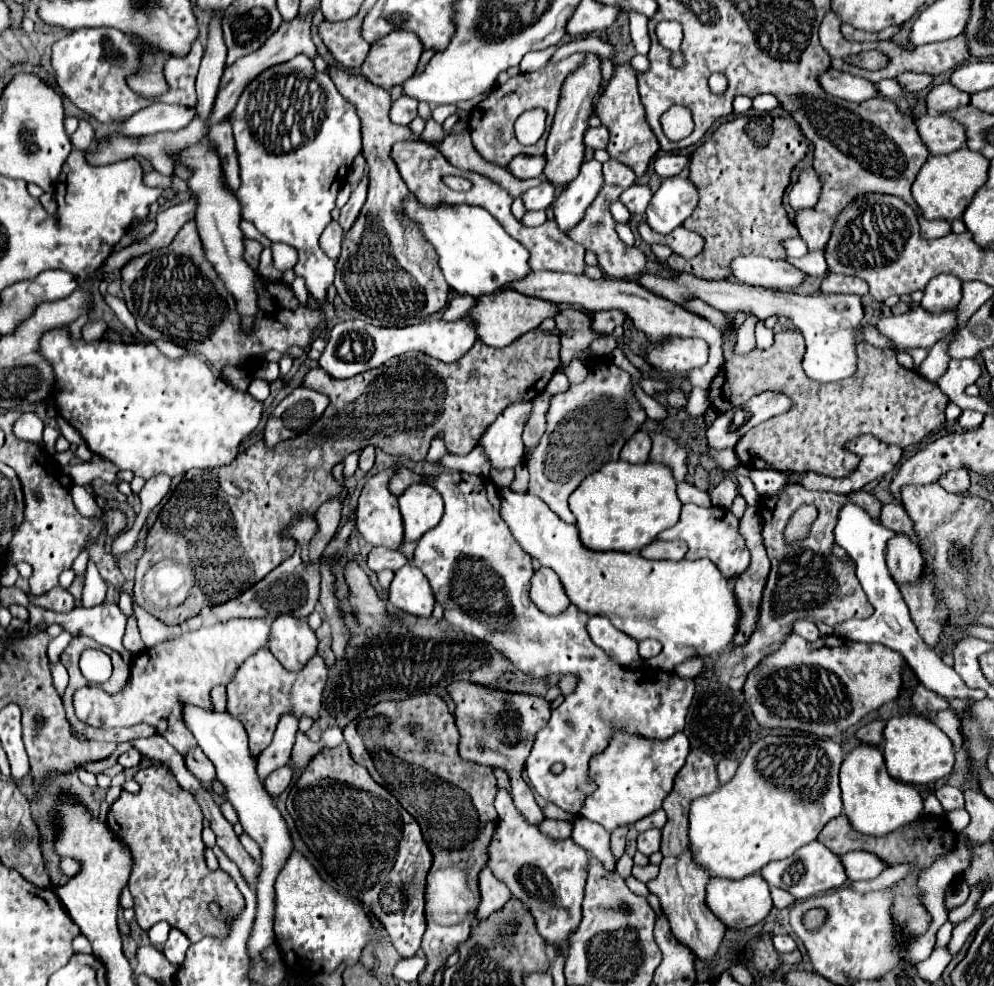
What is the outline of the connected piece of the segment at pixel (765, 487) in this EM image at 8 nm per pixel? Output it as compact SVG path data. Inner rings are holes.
M752 470L750 478L752 478L754 488L760 496L780 494L786 488L786 484L790 484L788 474L776 472L776 470Z

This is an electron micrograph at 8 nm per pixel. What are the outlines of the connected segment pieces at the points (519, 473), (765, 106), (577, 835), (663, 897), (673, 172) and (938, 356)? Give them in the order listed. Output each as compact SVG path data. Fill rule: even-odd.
M520 464L518 468L516 468L516 480L512 482L512 490L526 490L526 486L528 486L528 468L526 468L526 464Z
M762 94L754 98L754 110L758 112L772 112L778 106L778 100L772 94Z
M578 816L574 820L574 830L572 830L572 838L578 846L586 848L592 852L592 856L596 860L602 862L602 866L608 870L608 872L614 872L616 870L616 858L610 850L610 834L596 822L588 822L586 818Z
M692 750L686 760L686 766L676 776L674 790L664 800L664 810L668 814L668 822L662 828L662 848L660 848L664 860L660 864L658 876L646 884L648 890L660 898L672 934L682 944L686 944L698 958L706 958L706 960L716 954L726 926L706 906L706 884L710 880L710 874L706 872L706 868L698 868L698 864L694 864L694 858L690 856L690 840L686 832L688 832L688 810L692 800L696 800L698 796L706 796L716 788L718 788L718 778L716 778L714 760L706 752Z
M662 154L654 162L654 172L662 178L678 176L684 170L686 162L688 162L688 158L682 156L682 154Z
M950 334L950 336L944 338L944 340L940 340L938 344L934 344L934 346L930 348L928 358L920 364L920 370L918 370L918 372L920 372L926 380L936 382L936 380L946 372L948 362L950 362L950 358L948 358L948 354L946 354L946 348L948 348L948 344L950 344L952 338L954 338L954 334Z

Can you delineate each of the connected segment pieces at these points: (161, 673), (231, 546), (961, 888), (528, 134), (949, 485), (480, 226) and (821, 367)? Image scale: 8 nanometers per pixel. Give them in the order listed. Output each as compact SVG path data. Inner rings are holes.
M230 620L224 624L214 624L208 628L200 628L196 632L184 632L178 638L168 638L144 652L140 652L136 658L132 658L130 664L130 678L116 694L106 694L100 686L84 686L74 692L74 712L76 718L92 728L116 728L116 726L136 726L140 722L146 722L156 728L160 736L168 740L170 746L174 746L180 754L188 754L192 748L196 748L196 740L190 734L190 730L184 724L184 704L194 704L204 710L214 710L210 692L218 684L228 684L234 678L234 672L242 666L242 662L256 654L260 648L268 644L270 626L266 620Z
M536 328L514 340L510 348L502 350L490 348L476 340L474 348L456 364L444 364L432 356L426 356L424 352L408 352L388 360L380 368L366 370L346 380L336 380L326 370L312 368L306 374L304 384L330 398L322 418L310 426L308 432L272 448L268 448L264 440L258 440L248 450L240 452L230 466L212 470L192 468L186 472L184 480L172 492L170 500L160 510L156 524L148 532L144 556L136 566L136 580L132 590L134 602L166 626L174 626L200 614L204 606L216 606L238 596L244 588L260 582L268 572L282 564L282 560L294 554L294 540L282 536L282 530L288 528L296 516L314 514L326 500L344 500L348 496L346 486L334 480L332 468L340 464L350 452L374 444L374 436L384 436L386 444L388 436L388 454L410 460L424 460L434 434L444 432L448 452L466 456L472 452L472 448L476 448L482 432L506 406L514 402L530 402L544 392L560 364L558 352L558 332L542 332ZM176 584L180 588L188 588L188 596L180 604L176 604Z
M960 882L958 886L954 886L954 890L952 890L952 886L950 886L950 888L948 888L948 894L946 894L946 908L952 910L952 908L964 904L966 898L968 898L968 894L970 894L970 888L966 886L966 882Z
M534 108L524 112L515 122L515 136L524 146L534 144L544 134L546 112L542 108Z
M966 468L952 470L952 472L948 472L946 476L940 476L938 482L940 482L940 486L942 486L944 490L954 492L954 494L962 494L962 492L966 492L968 486L970 486L970 477L968 474L969 472Z
M408 194L404 200L404 212L408 218L420 224L424 236L436 248L444 278L458 294L492 294L510 282L526 278L532 272L528 264L530 252L518 240L508 236L492 214L478 206L460 204L456 208L428 208L422 206L414 194Z
M642 274L640 282L644 288L666 296L676 304L684 304L688 298L696 296L710 306L718 308L720 312L744 312L754 314L760 320L766 320L772 314L786 316L794 322L794 326L802 332L806 340L806 354L804 354L804 372L808 378L816 382L838 382L850 378L856 372L856 334L860 330L860 320L864 316L864 308L860 296L854 294L816 294L816 296L800 296L796 292L784 290L768 290L760 286L746 286L738 280L720 280L720 282L706 282L698 280L690 274L678 274L676 278L664 278L658 274Z

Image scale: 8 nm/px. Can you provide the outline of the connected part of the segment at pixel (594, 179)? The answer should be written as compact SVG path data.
M596 160L584 162L580 174L564 186L554 200L554 220L558 228L568 234L586 214L586 208L594 202L602 188L602 164Z

